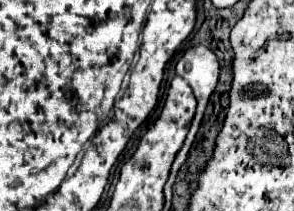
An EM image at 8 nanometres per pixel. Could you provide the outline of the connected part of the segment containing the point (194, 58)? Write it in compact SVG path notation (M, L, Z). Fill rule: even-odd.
M205 45L187 49L183 57L177 61L175 71L193 89L197 97L197 111L205 111L207 101L219 79L219 63L213 51L207 49Z

